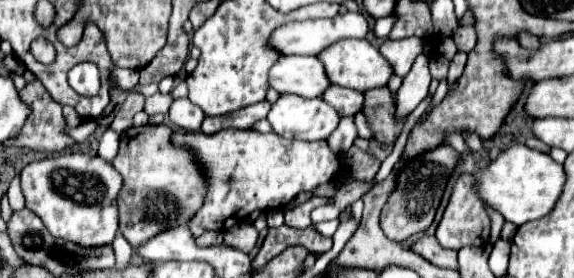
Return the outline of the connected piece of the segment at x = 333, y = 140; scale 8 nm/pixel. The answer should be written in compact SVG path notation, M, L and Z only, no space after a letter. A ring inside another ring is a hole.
M352 115L352 117L340 119L340 125L332 133L332 137L326 139L326 143L328 143L328 147L332 149L334 155L344 155L352 147L356 137L358 137L358 131L356 131L356 125L354 125L354 115Z

